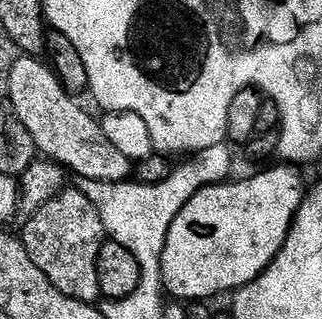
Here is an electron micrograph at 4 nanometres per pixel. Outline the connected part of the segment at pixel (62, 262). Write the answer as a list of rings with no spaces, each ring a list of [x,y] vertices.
[[[66,188],[43,204],[30,218],[24,219],[25,231],[20,231],[21,242],[31,260],[67,296],[80,302],[96,303],[101,298],[97,261],[101,243],[106,241],[105,225],[89,197],[80,188]]]

